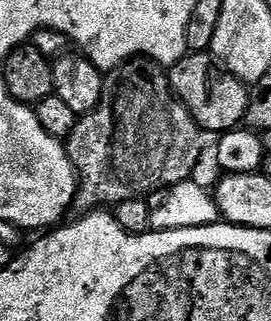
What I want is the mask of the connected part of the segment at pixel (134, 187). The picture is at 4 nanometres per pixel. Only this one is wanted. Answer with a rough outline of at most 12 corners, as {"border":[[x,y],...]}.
{"border":[[148,57],[104,76],[98,106],[67,136],[82,212],[190,178],[185,147],[165,151],[149,99],[174,95]]}

